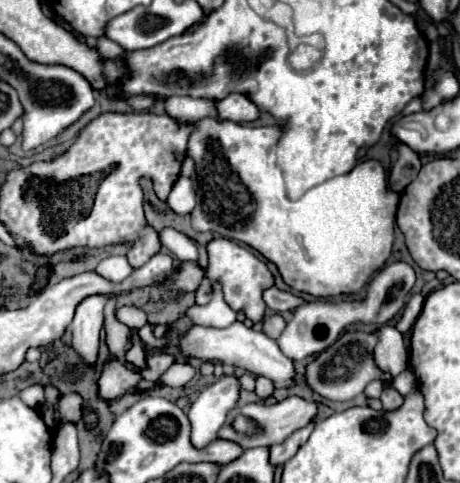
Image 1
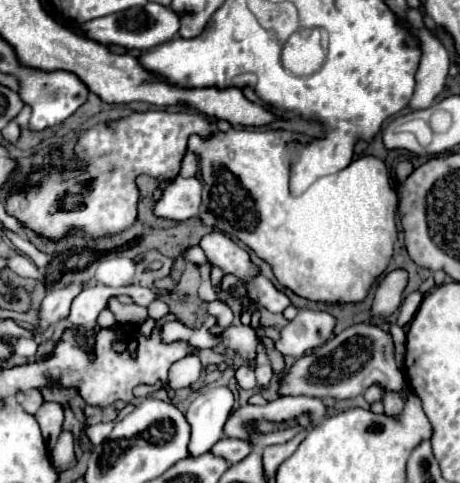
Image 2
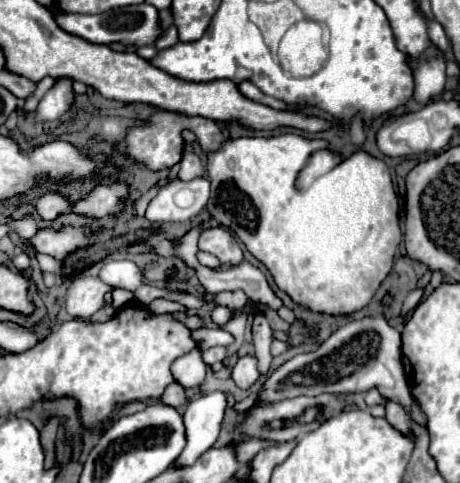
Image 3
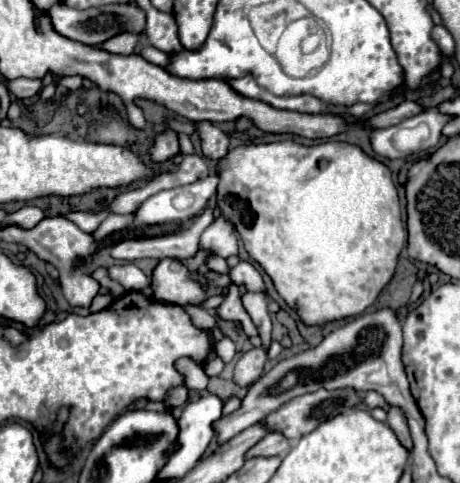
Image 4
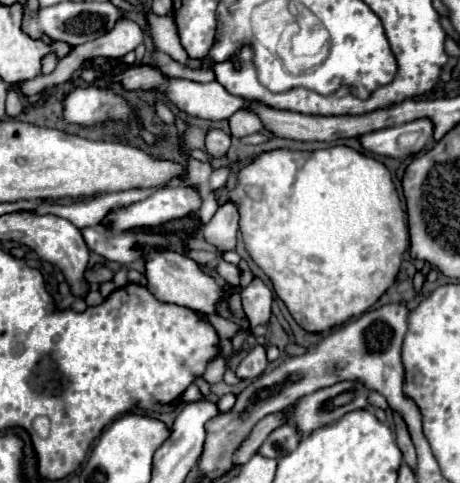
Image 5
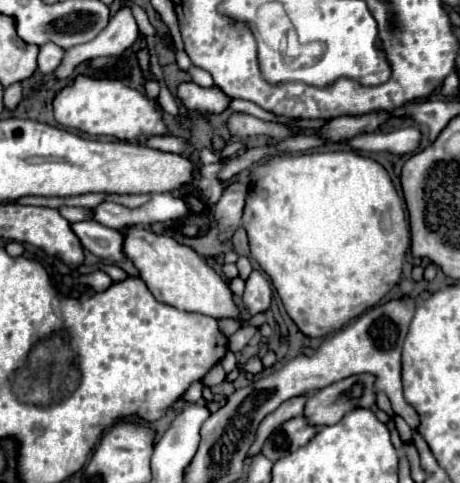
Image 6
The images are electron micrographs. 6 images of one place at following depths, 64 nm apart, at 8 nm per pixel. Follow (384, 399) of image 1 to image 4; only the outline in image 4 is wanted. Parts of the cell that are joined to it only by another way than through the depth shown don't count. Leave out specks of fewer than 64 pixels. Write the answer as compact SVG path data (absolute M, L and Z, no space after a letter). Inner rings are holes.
M390 406L390 410L388 410L388 426L396 432L398 440L404 440L402 444L412 444L408 424L406 424L406 416L404 416L404 412L400 408Z

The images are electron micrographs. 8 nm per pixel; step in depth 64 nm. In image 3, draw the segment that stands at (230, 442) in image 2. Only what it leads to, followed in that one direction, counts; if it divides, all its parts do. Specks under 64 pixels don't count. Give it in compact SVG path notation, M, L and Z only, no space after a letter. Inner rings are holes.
M256 438L234 442L234 454L236 454L238 464L250 462L256 456L256 452L260 452L260 448L264 448L264 446L268 446L268 444L264 444L264 440L256 440Z

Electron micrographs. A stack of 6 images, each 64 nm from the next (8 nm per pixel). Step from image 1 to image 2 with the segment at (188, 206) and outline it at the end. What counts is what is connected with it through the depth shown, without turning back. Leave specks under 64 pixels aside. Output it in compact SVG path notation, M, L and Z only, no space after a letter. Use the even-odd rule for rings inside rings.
M176 176L174 182L164 188L164 196L162 200L156 202L154 214L176 222L192 218L200 208L200 198L202 198L200 194L202 194L202 184L198 178Z

